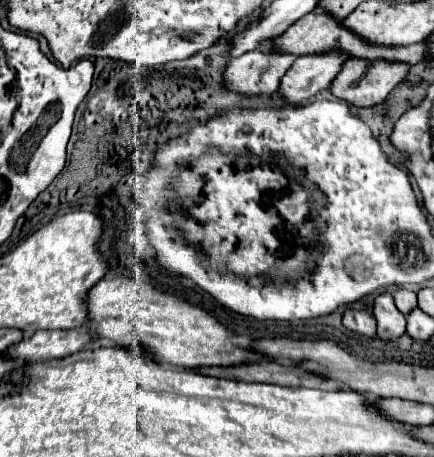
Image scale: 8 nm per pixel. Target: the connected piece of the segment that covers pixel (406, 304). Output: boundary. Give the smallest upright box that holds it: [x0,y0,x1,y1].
[393,289,417,313]

